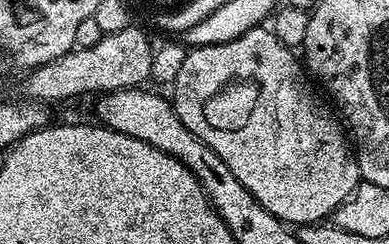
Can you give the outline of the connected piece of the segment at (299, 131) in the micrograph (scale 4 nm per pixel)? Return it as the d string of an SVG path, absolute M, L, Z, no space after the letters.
M262 24L227 43L197 46L186 53L175 74L173 97L181 124L185 124L197 140L209 144L209 148L229 164L229 172L233 172L252 196L284 224L295 222L294 225L300 227L330 219L333 211L359 187L359 166L344 127L331 119L318 96L303 83L304 71L296 51L281 44L274 29Z

